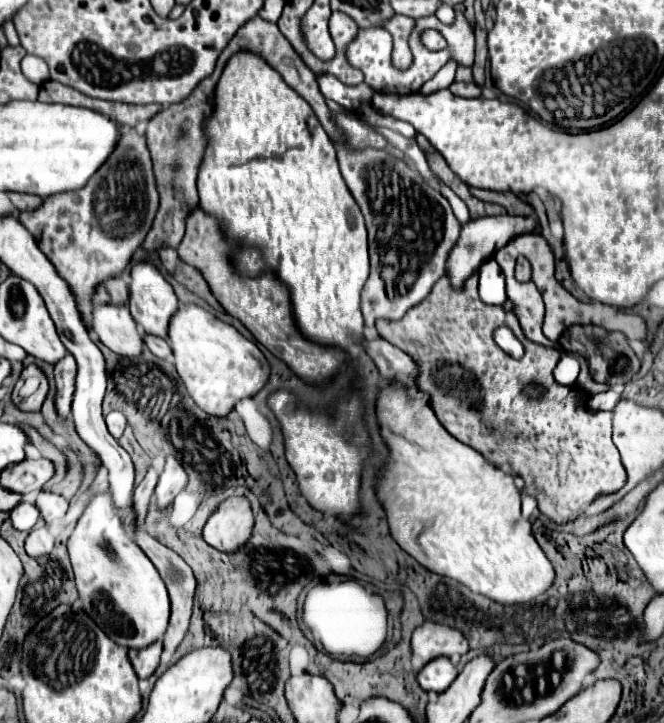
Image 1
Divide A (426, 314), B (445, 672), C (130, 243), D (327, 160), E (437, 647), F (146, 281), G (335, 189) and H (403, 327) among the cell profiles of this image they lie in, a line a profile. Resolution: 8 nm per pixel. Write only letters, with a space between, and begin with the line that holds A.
A H
B
C
D G
E
F

